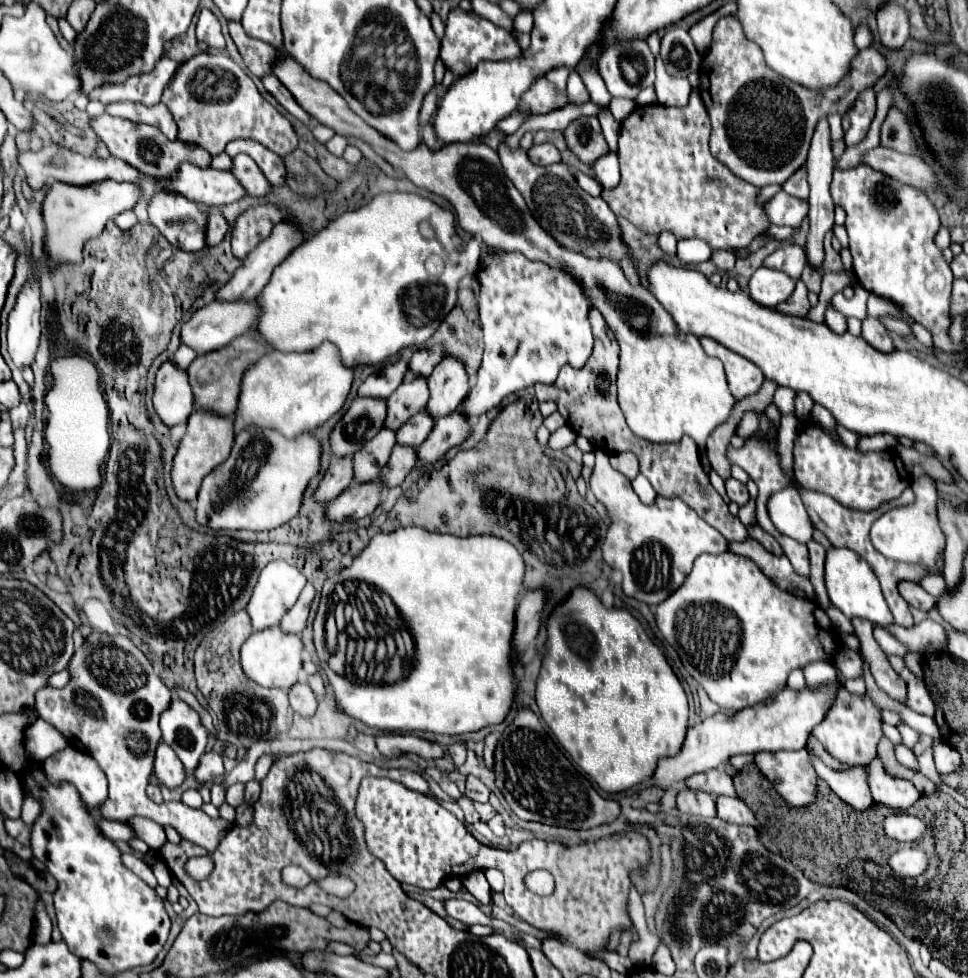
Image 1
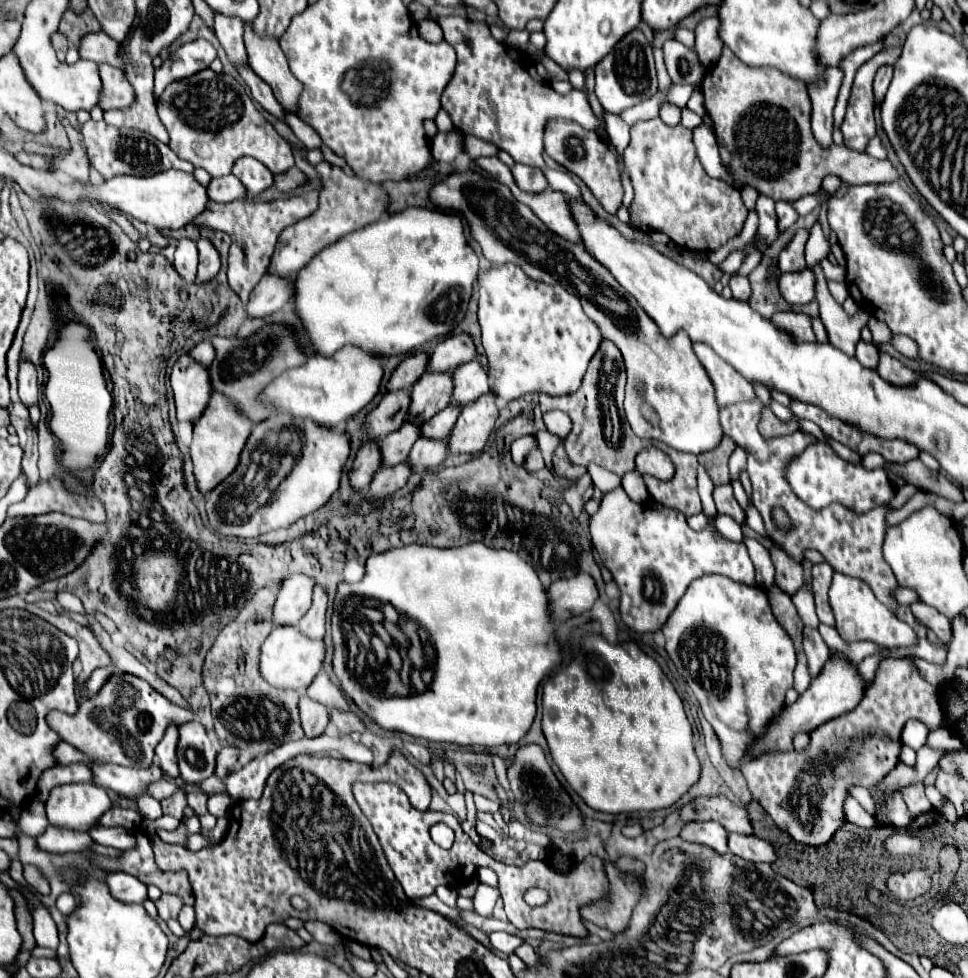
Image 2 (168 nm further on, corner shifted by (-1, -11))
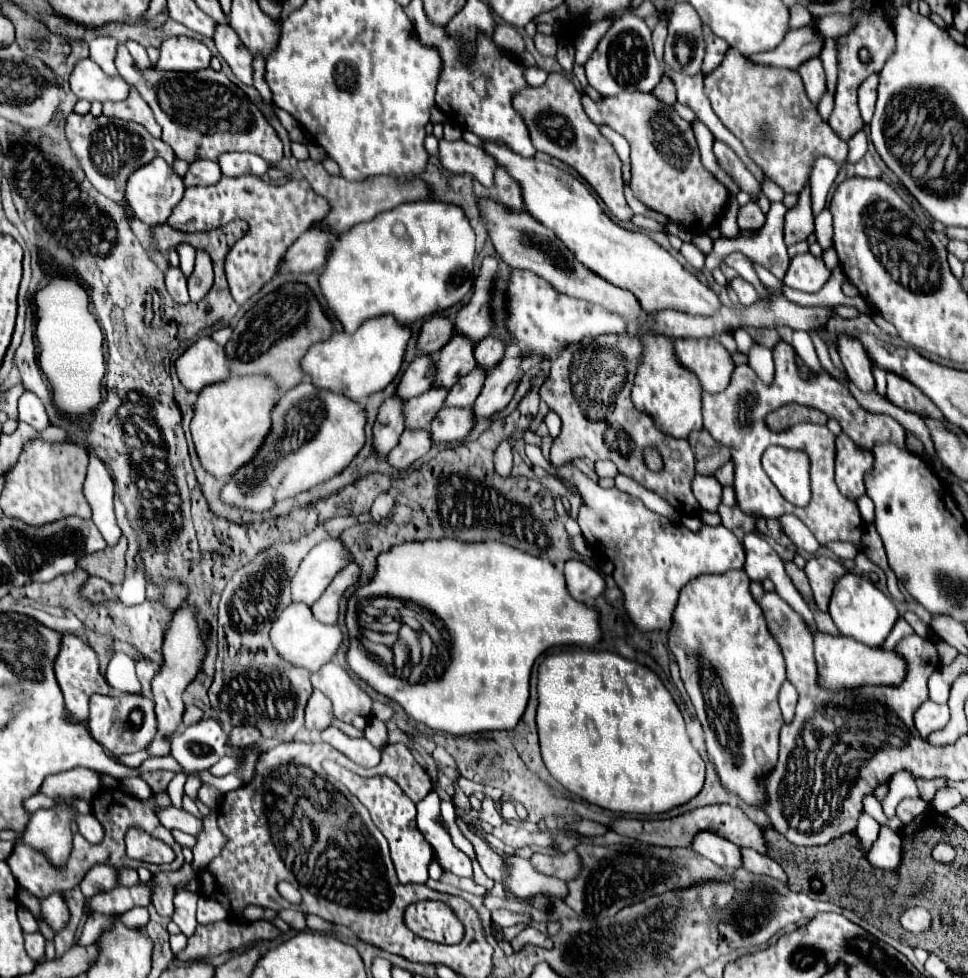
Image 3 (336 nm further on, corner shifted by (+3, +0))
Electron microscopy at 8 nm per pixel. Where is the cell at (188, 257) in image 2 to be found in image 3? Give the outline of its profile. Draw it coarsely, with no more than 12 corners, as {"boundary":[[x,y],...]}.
{"boundary":[[169,266],[165,284],[177,304],[189,302],[187,278]]}

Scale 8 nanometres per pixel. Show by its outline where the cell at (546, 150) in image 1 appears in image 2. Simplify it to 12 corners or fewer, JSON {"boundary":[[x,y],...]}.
{"boundary":[[517,163],[511,167],[517,187],[527,193],[547,189],[541,169]]}

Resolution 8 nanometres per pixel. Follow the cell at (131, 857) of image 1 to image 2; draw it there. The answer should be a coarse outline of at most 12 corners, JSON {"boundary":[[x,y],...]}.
{"boundary":[[129,873],[105,877],[113,899],[123,903],[143,903],[147,885]]}

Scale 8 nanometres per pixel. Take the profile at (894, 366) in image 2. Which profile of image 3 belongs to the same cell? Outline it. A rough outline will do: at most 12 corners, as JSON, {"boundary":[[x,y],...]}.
{"boundary":[[887,374],[887,398],[903,410],[933,414],[941,410],[915,384]]}

